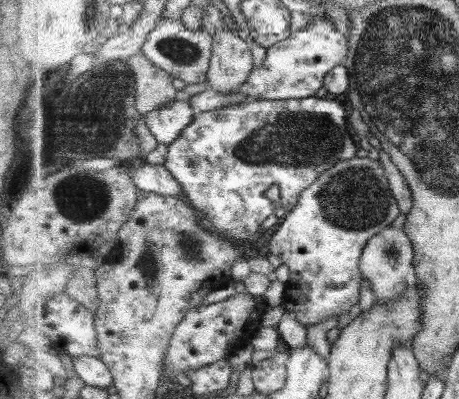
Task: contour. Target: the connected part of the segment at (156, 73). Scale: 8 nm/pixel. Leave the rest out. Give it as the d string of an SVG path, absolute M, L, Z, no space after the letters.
M139 53L127 60L136 78L136 107L143 120L149 112L155 112L177 98L173 87L173 77L162 68L155 66L147 57Z

